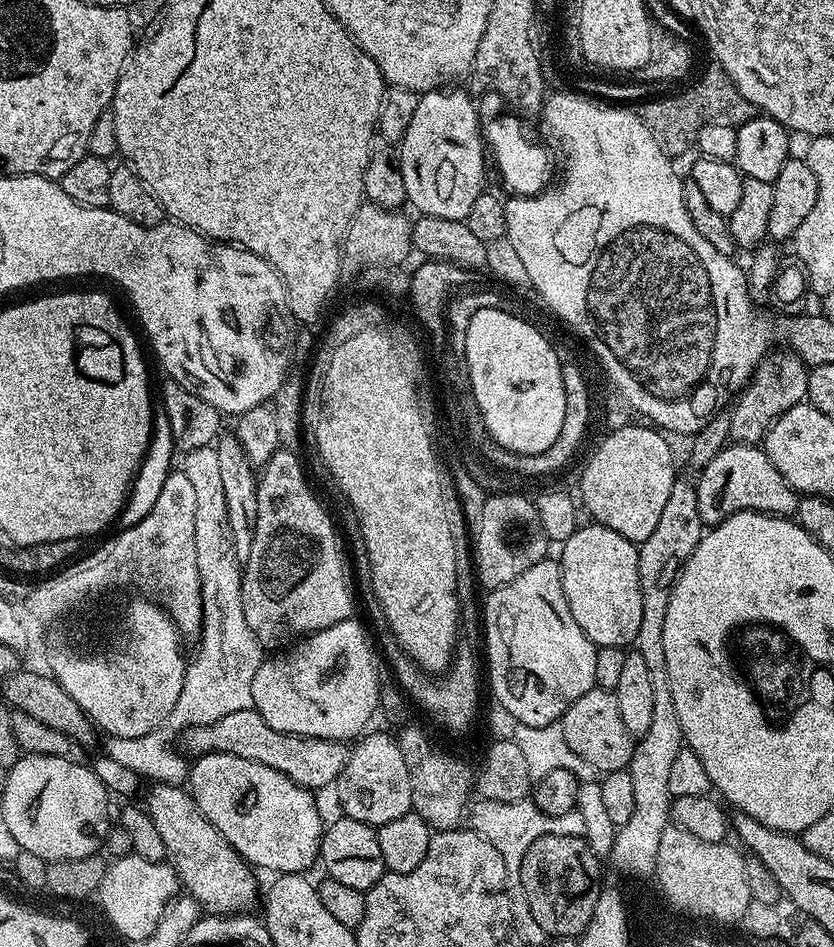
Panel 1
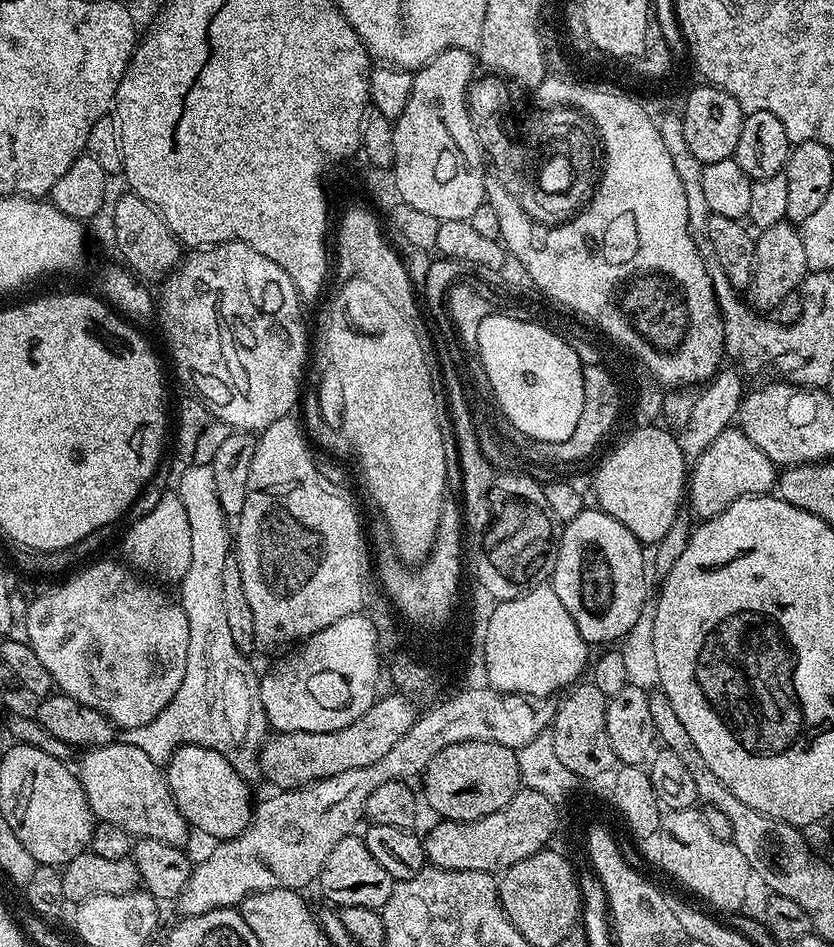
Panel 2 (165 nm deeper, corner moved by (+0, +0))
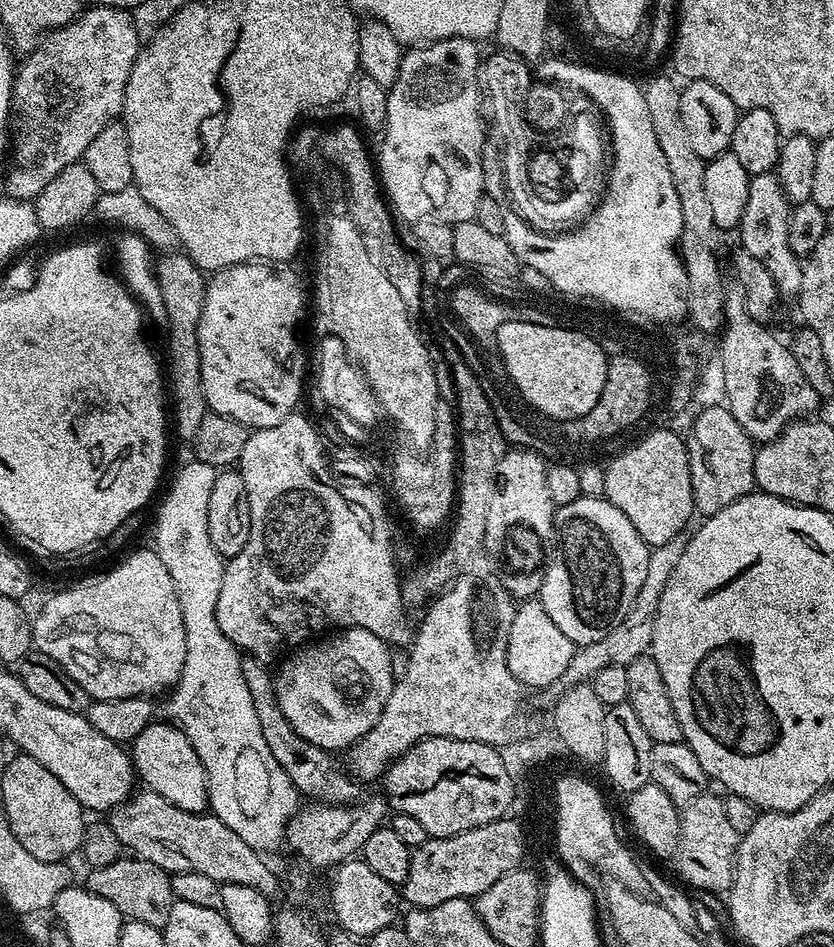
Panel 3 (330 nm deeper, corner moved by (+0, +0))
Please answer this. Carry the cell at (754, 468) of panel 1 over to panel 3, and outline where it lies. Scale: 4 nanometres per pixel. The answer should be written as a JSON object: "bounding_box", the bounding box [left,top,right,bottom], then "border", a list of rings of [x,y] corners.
{"bounding_box":[686,407,756,517],"border":[[[728,407],[702,409],[692,427],[687,429],[686,443],[692,483],[692,506],[699,515],[701,512],[701,517],[718,514],[718,510],[730,506],[756,488],[754,441],[746,434],[746,430],[742,430],[742,426],[738,426],[738,418],[734,418]]]}

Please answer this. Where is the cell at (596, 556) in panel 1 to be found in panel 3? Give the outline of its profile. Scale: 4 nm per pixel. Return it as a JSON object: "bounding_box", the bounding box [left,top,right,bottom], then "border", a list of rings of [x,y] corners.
{"bounding_box":[538,496,650,646],"border":[[[582,496],[574,502],[566,502],[555,509],[552,526],[554,529],[554,547],[544,565],[544,581],[538,593],[540,605],[550,614],[558,630],[570,638],[573,645],[583,646],[598,642],[606,635],[634,606],[638,590],[646,578],[646,562],[650,545],[634,530],[630,518],[618,510],[603,496]]]}

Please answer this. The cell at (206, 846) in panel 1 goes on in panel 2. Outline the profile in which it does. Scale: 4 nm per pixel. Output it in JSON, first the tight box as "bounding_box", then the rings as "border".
{"bounding_box":[78,742,190,845],"border":[[[123,742],[90,748],[81,756],[84,757],[78,767],[80,785],[97,821],[114,822],[134,838],[149,836],[167,844],[187,845],[190,825],[174,802],[165,769],[156,765],[156,756]]]}

